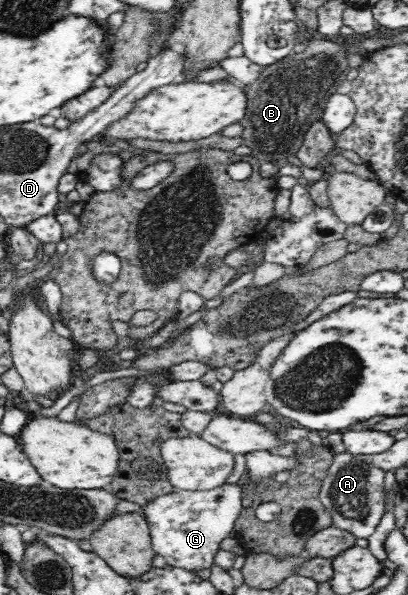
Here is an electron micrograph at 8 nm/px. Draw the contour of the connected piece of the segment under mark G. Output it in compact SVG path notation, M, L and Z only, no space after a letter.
M223 484L203 491L177 491L162 494L139 506L147 522L150 541L156 554L166 559L167 565L196 571L210 568L219 542L230 536L233 525L241 514L241 489L236 484Z

